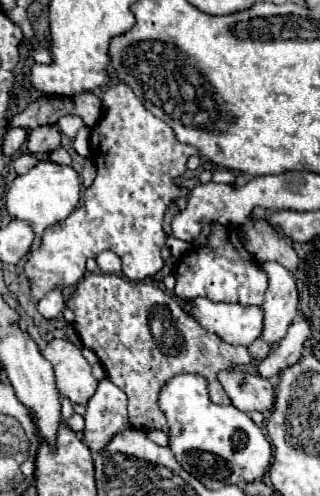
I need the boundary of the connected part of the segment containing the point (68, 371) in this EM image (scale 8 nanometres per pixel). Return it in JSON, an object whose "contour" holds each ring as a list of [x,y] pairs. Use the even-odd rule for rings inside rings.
{"contour":[[[53,339],[43,349],[43,355],[55,369],[55,383],[59,393],[65,395],[71,403],[85,405],[97,389],[99,381],[93,377],[91,365],[83,357],[81,347],[67,339]]]}

